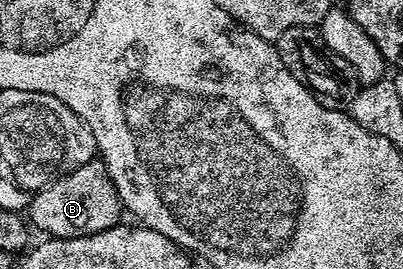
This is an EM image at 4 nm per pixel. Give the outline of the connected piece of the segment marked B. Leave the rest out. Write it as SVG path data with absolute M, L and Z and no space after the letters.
M93 158L39 189L31 197L26 216L35 231L37 228L38 231L44 232L40 234L65 240L75 236L93 236L102 230L114 227L121 223L120 212L122 213L120 195L106 170L104 161Z

